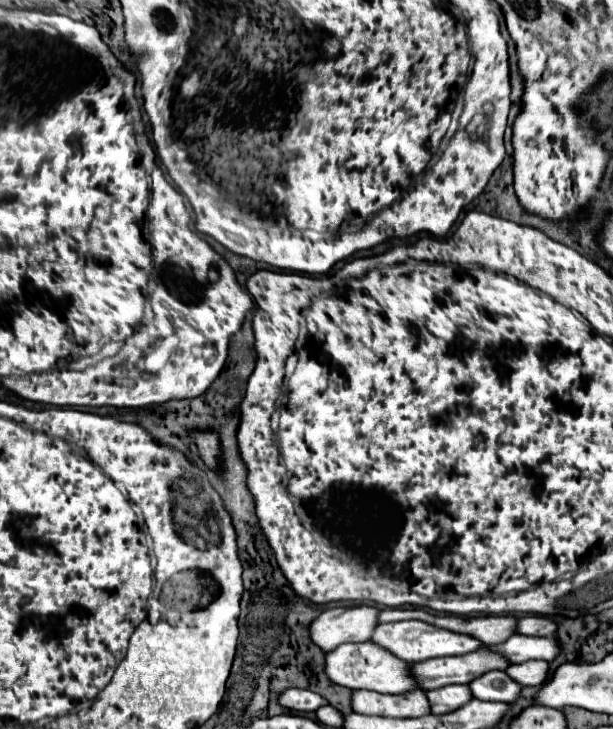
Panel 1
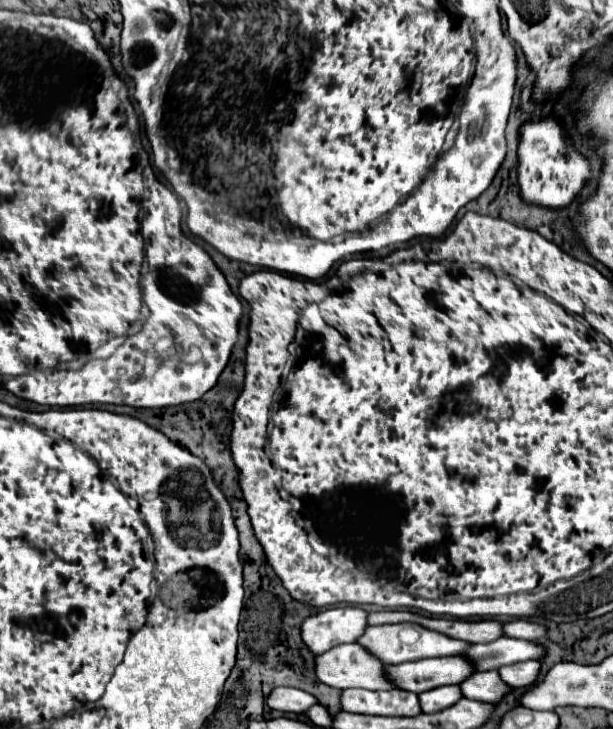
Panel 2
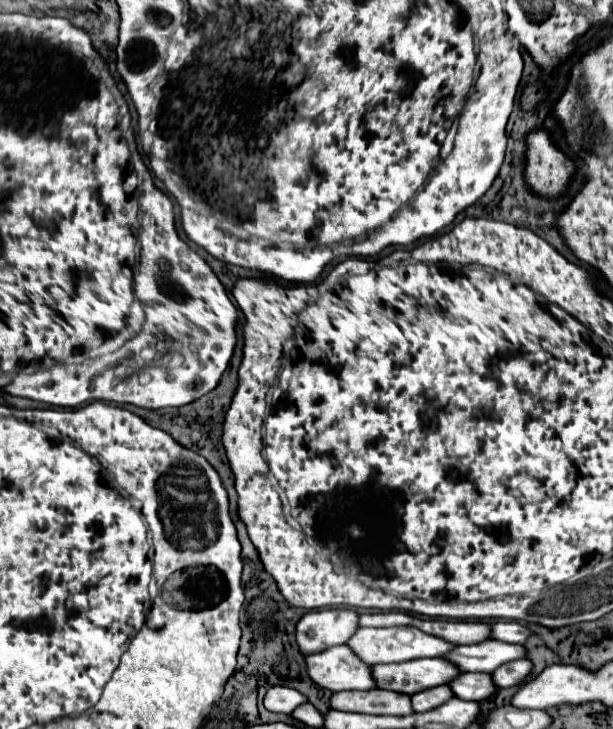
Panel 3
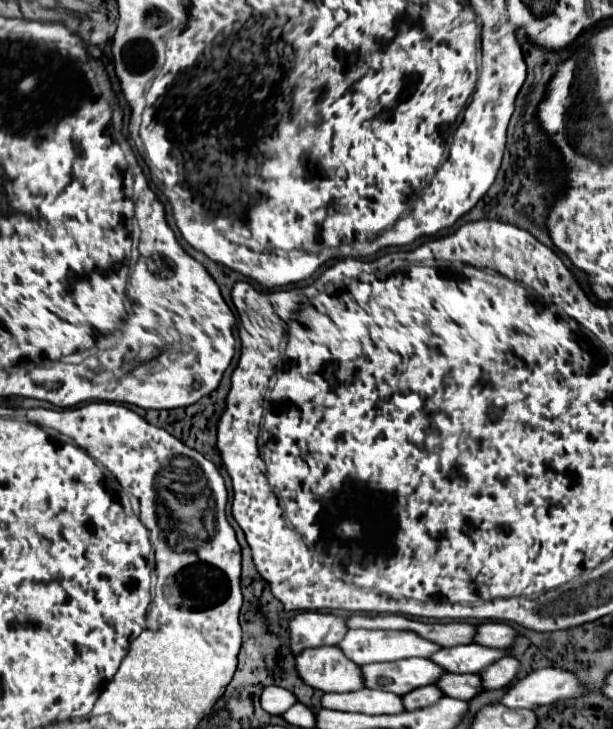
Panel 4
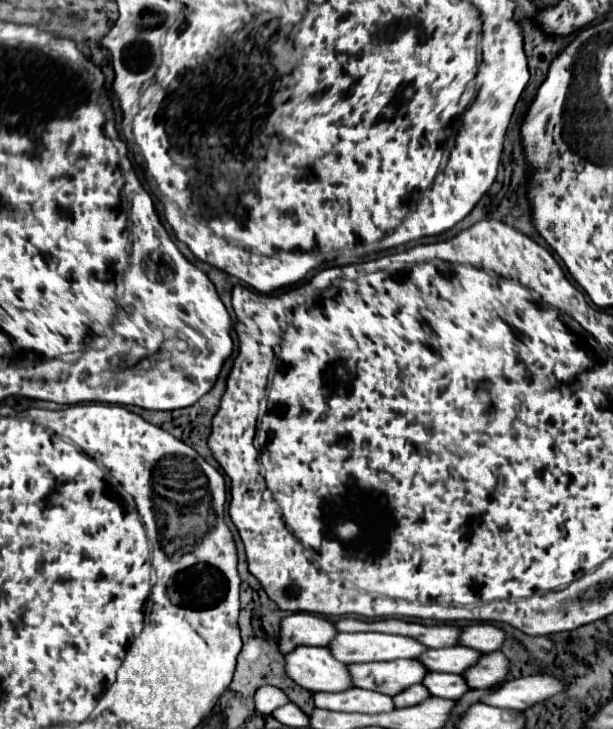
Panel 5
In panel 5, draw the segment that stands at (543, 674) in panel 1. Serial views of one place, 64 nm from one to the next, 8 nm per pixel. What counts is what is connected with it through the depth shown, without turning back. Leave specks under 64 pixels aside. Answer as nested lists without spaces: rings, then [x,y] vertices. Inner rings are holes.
[[[502,652],[484,654],[480,662],[464,672],[464,678],[472,688],[494,688],[506,680],[510,672],[510,660]]]

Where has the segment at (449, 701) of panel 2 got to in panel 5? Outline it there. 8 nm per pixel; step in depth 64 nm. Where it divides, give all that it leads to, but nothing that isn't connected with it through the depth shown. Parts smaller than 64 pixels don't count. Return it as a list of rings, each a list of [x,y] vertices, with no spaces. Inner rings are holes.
[[[418,684],[418,686],[412,686],[412,688],[396,694],[394,702],[396,702],[396,708],[410,708],[412,704],[420,704],[420,700],[426,700],[426,698],[430,698],[428,688]]]

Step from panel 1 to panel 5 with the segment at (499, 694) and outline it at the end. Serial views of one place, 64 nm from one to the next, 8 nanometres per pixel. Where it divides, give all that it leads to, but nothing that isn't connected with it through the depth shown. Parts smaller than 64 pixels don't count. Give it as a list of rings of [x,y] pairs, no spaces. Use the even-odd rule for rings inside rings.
[[[430,672],[424,682],[422,682],[432,696],[438,698],[452,698],[458,700],[462,698],[466,692],[470,692],[468,682],[464,682],[462,676],[458,674],[440,674],[440,672]]]

